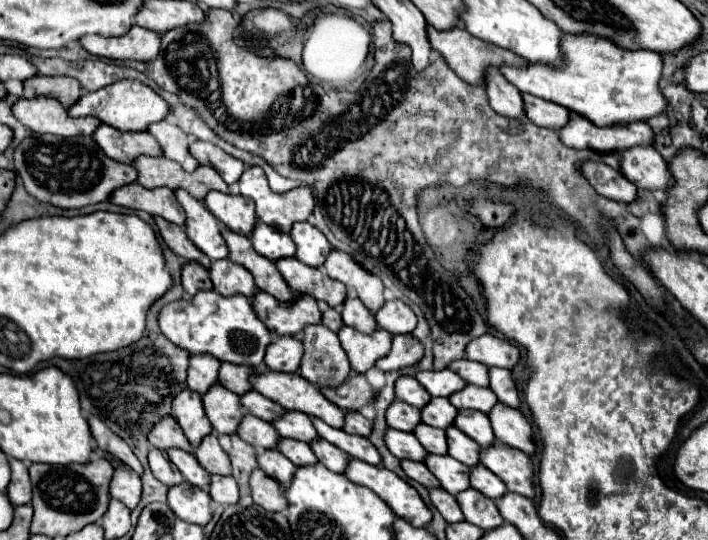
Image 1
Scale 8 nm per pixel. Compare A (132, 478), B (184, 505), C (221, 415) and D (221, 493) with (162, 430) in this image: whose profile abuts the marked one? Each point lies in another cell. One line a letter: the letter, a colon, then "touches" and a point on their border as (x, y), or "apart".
A: apart
B: apart
C: apart
D: apart

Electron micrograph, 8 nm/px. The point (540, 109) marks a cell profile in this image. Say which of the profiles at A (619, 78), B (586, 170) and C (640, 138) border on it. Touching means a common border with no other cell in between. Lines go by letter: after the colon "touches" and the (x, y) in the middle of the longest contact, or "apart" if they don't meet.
A: touches (546, 100)
B: apart
C: touches (566, 121)

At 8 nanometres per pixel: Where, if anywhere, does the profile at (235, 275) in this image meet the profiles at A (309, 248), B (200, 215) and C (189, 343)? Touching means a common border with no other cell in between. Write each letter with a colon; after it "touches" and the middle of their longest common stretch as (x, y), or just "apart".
A: apart
B: touches (219, 259)
C: touches (232, 295)

